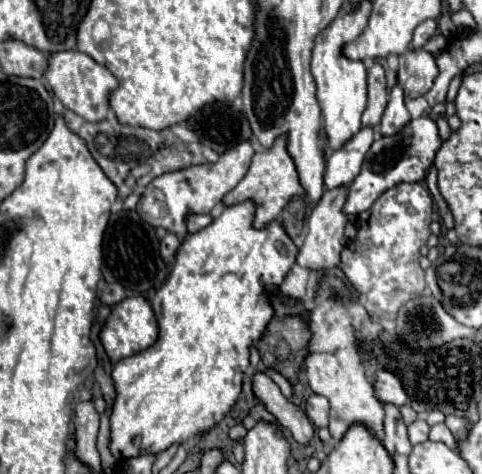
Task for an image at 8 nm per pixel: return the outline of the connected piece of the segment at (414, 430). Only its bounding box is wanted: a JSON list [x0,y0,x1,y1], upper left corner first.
[408,418,430,444]

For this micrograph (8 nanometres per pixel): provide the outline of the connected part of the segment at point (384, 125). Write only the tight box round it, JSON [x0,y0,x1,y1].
[378,84,410,136]

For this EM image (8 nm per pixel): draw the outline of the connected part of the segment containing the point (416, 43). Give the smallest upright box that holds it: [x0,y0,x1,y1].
[412,20,438,48]

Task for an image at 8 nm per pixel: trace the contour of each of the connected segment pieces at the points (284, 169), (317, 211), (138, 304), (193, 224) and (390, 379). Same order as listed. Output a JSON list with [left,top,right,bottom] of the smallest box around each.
[[224,134,306,228],[298,186,352,270],[100,296,158,362],[188,214,212,232],[376,368,408,406]]

